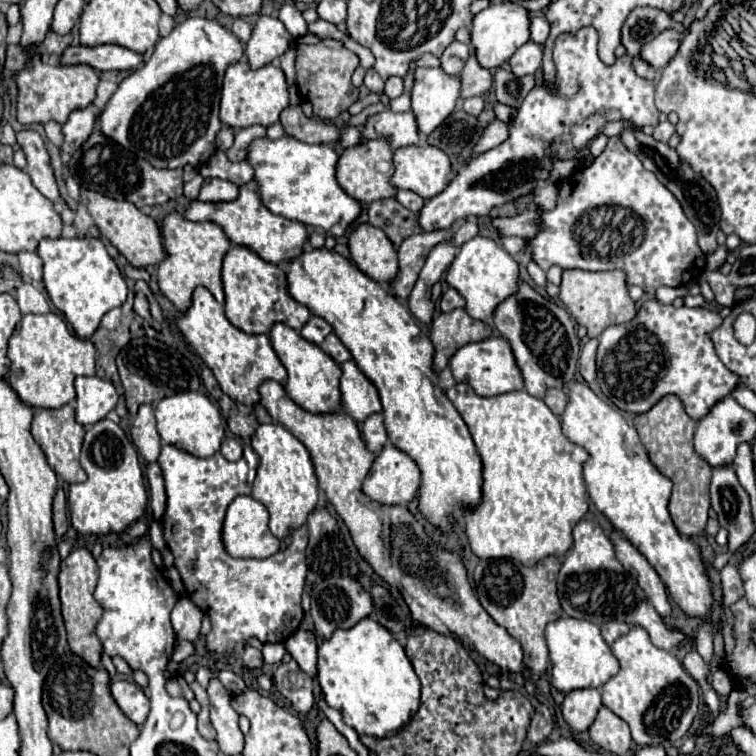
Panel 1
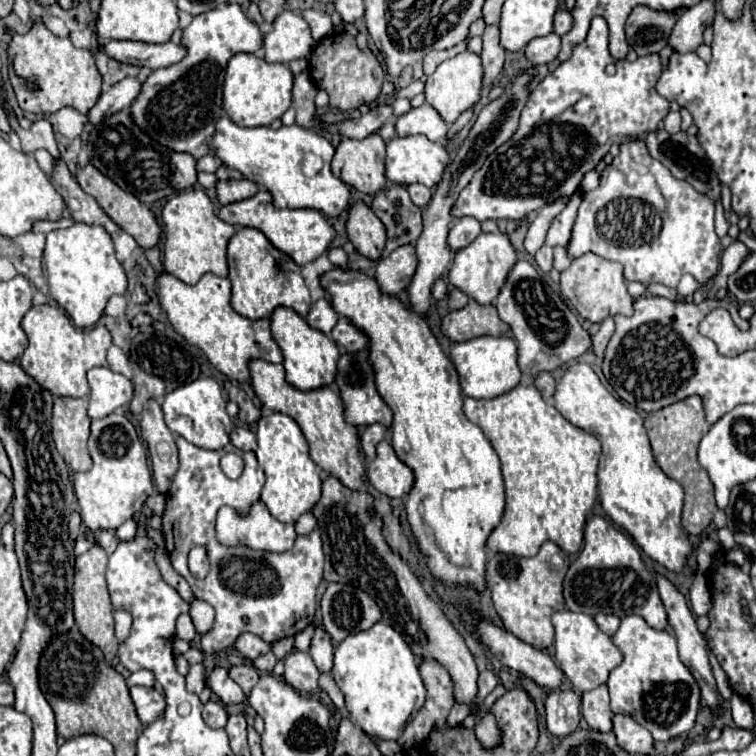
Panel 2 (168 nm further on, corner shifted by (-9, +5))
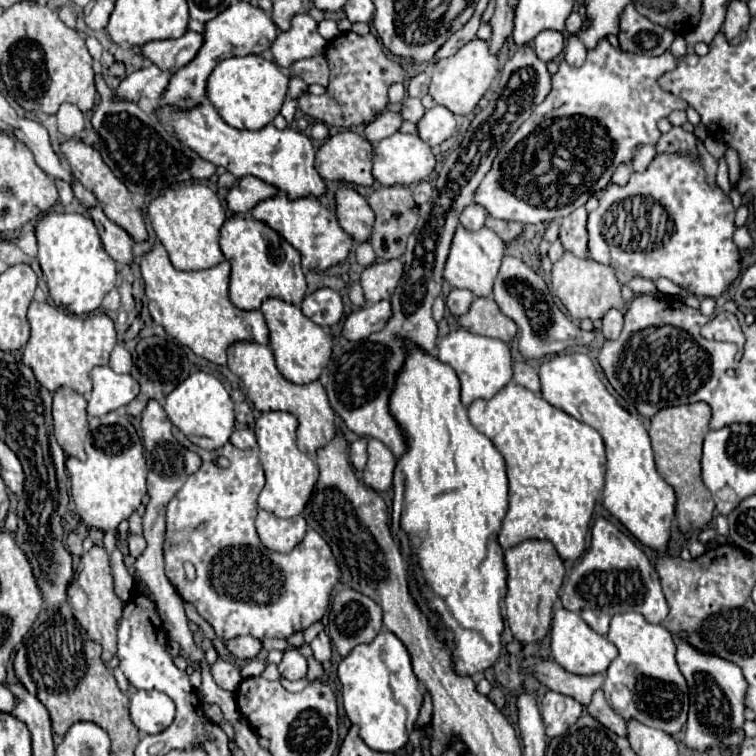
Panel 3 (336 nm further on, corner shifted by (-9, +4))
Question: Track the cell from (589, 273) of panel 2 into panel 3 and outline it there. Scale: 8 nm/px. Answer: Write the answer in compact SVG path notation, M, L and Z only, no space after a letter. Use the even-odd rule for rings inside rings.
M567 252L559 262L553 264L553 288L559 300L569 310L569 314L577 320L589 318L595 322L603 318L603 314L607 314L607 310L611 308L617 308L617 310L625 308L625 302L621 298L621 284L611 266L605 266L587 258L577 258Z

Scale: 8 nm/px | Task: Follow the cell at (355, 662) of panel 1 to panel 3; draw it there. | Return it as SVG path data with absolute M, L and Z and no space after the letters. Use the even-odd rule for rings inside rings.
M389 630L379 632L373 642L369 644L357 644L345 658L339 662L339 682L341 682L341 694L343 694L343 706L353 724L359 726L359 736L371 750L379 752L397 752L407 744L407 706L415 706L415 718L419 714L421 702L423 702L423 692L419 688L419 680L413 672L411 666L411 656L403 642Z

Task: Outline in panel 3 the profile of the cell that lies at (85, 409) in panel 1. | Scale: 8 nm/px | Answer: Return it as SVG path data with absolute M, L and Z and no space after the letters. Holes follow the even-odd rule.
M95 366L91 370L93 392L89 398L89 416L105 416L121 406L127 406L137 394L139 384L129 374L117 374L109 366Z

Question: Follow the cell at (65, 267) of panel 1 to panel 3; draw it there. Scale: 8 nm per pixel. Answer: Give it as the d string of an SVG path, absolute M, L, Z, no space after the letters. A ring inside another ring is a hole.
M47 214L39 220L35 232L39 242L37 260L53 302L77 316L95 312L117 282L117 262L103 250L97 226L83 214Z

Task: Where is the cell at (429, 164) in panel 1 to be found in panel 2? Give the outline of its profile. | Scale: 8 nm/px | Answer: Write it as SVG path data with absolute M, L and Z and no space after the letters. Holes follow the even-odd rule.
M409 135L409 137L393 137L387 141L387 155L385 155L385 177L397 185L411 185L421 183L427 187L435 187L449 163L449 155L443 145L429 141L423 135Z

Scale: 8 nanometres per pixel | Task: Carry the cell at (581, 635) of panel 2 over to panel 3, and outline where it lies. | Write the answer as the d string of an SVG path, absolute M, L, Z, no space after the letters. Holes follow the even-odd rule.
M557 608L553 612L553 624L551 624L551 654L559 666L563 666L571 674L579 676L591 676L591 674L605 674L607 666L617 658L619 650L615 650L615 644L611 644L605 636L597 634L579 614Z

